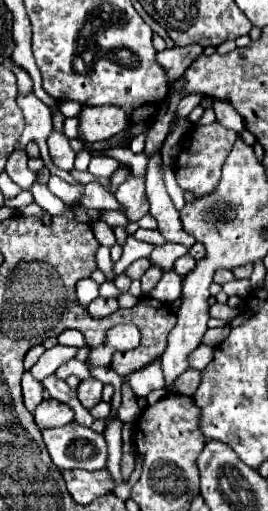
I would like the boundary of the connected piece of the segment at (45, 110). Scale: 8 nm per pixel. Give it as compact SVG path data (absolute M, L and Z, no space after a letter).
M30 92L28 96L18 96L18 106L24 112L24 120L26 120L26 128L18 140L20 148L26 148L30 142L36 142L40 152L42 152L42 160L44 166L50 170L52 168L52 160L48 156L48 136L52 134L52 112L50 108L34 96L34 92Z

